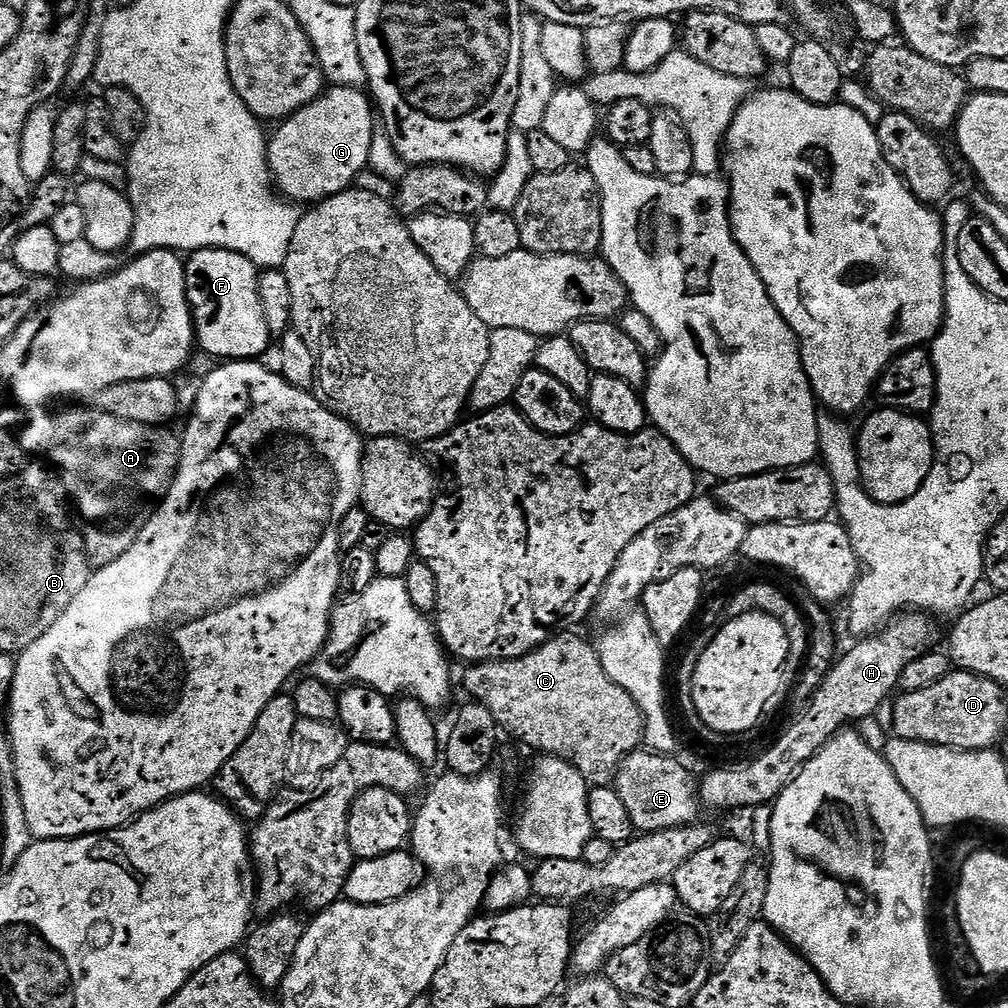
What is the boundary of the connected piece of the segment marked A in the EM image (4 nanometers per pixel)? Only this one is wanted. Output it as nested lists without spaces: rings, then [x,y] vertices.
[[[92,406],[56,412],[53,416],[36,416],[31,420],[32,417],[19,429],[20,445],[29,454],[47,458],[58,469],[78,521],[80,536],[84,539],[89,564],[98,569],[110,566],[110,562],[118,562],[118,558],[138,542],[146,522],[150,522],[160,503],[168,497],[176,469],[180,467],[181,437],[168,432],[172,430],[167,427],[151,428],[138,422],[126,422],[114,418],[114,414],[98,412]]]

